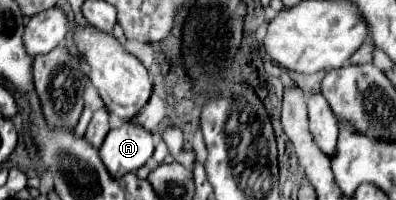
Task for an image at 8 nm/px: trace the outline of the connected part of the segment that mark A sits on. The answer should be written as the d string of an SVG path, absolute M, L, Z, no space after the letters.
M124 121L118 129L110 129L106 135L100 147L100 159L104 161L108 173L114 179L120 179L146 165L146 161L152 157L152 151L152 133L134 125L132 121Z

